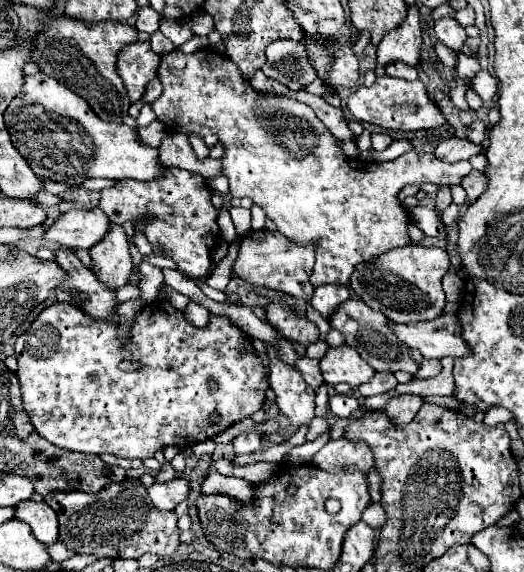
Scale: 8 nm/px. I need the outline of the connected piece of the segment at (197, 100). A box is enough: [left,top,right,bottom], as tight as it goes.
[152,47,472,287]

